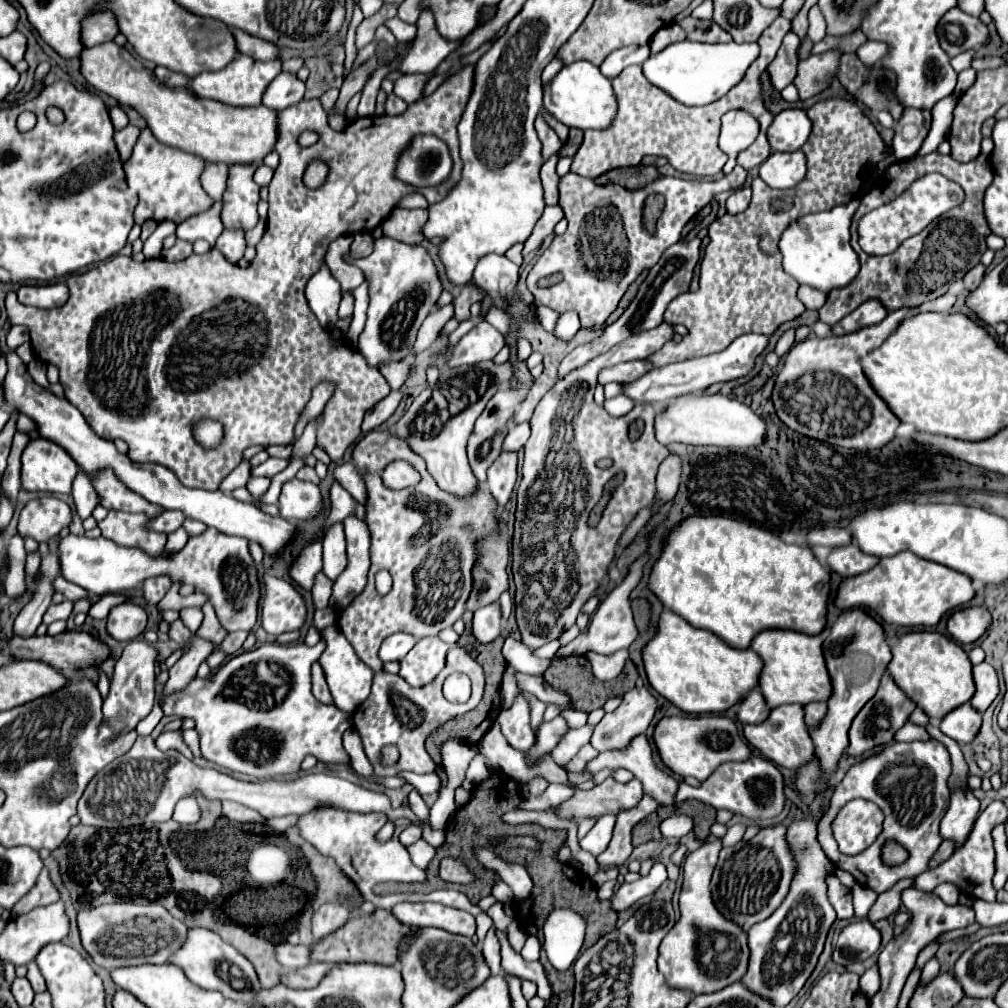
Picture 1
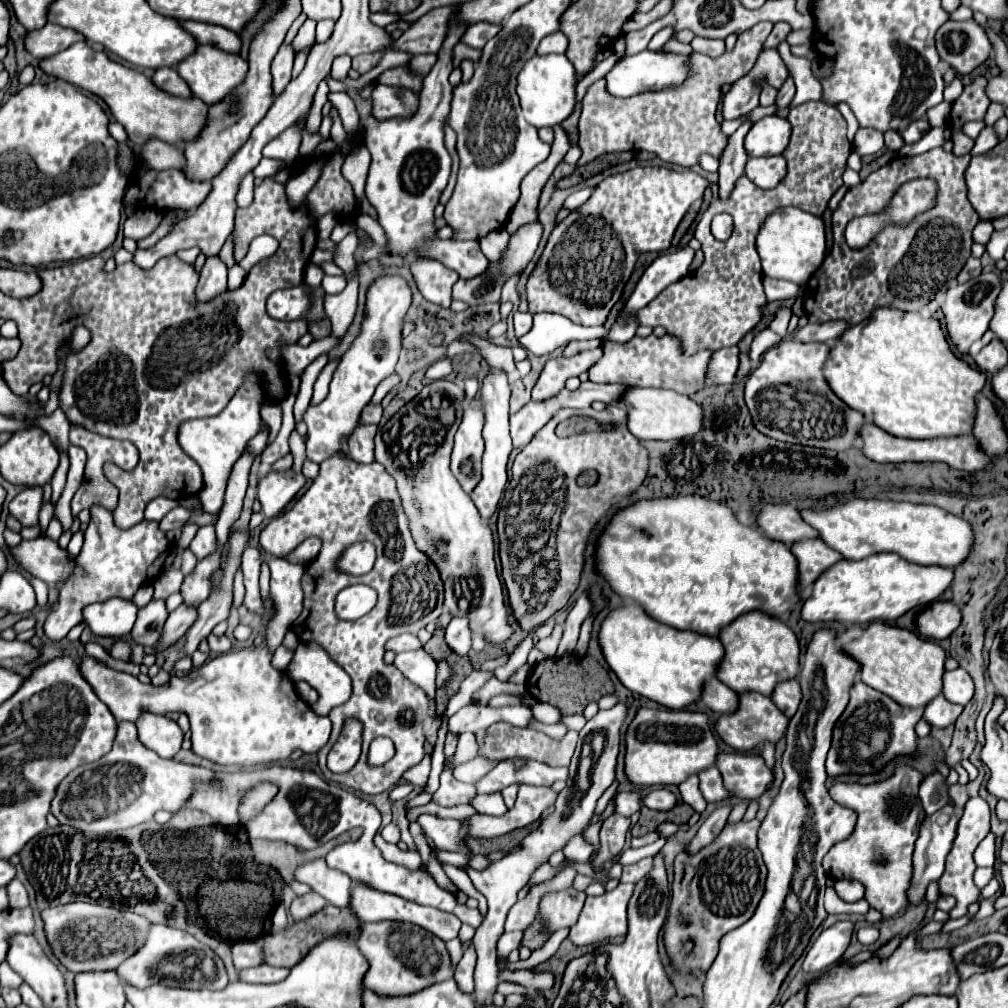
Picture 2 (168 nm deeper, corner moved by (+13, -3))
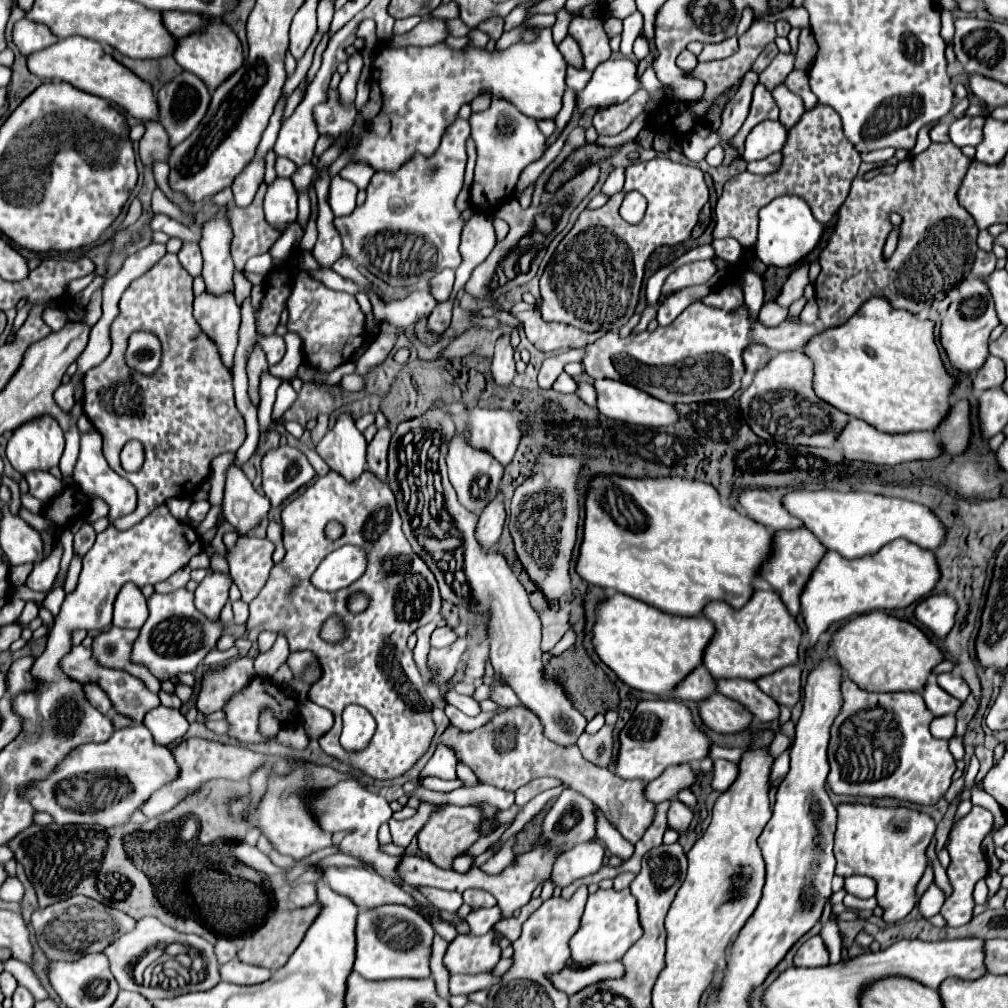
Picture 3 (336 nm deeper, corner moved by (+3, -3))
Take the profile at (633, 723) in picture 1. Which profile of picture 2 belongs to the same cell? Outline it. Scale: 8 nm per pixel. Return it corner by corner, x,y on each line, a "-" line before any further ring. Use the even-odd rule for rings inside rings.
617,704
609,710
597,712
595,718
591,718
583,730
579,732
577,748
569,766
569,778
567,786
557,794
553,814
545,816
541,824
529,832
523,840
519,850
503,856
497,862
491,862
483,870
467,868
467,876
471,878
473,886
487,898
487,918
483,924
475,930
473,944
477,952
477,966
475,966
475,1002
477,1004
491,1004
491,996
495,992
495,986
499,984
499,968
495,960
495,946
499,936
503,934
503,924
507,918
507,912
511,906
517,902
517,894
527,886
531,880
531,874
543,866
549,856
569,842
569,838
583,834
587,826
591,824
593,812
595,812
595,802
601,798
601,794
615,782
615,764
617,764
617,754
619,754
619,744
621,744
621,724
625,720
627,708
625,704
-
589,768
589,770
587,770

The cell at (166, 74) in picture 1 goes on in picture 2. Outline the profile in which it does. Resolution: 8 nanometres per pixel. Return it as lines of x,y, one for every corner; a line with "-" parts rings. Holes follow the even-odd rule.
159,68
153,76
153,84
165,92
169,92
171,96
183,96
183,98
191,98
193,92
189,90
187,82
175,72
175,68

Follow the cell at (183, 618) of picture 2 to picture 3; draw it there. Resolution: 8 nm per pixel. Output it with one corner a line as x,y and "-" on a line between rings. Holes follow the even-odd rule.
219,572
207,576
195,590
195,608
207,616
209,620
219,620
219,612
223,610
229,594
231,578

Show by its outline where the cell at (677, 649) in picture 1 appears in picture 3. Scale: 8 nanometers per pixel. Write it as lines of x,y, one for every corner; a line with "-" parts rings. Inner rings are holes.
611,594
597,614
593,626
593,644
599,658
631,688
657,694
659,698
671,696
673,690
703,664
703,654
715,636
715,626
705,618
681,620
669,616
641,600
627,594

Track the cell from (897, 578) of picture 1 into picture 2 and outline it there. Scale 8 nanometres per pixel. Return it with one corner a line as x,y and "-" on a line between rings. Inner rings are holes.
883,552
883,556
867,556
867,560
851,562
851,560
839,560
835,566
827,568
813,584
813,590
809,598
805,600
801,608
801,618
805,622
843,622
843,624
871,624
871,622
887,622
897,620
907,610
915,606
925,606
937,600
953,582
953,572
949,568
927,568
921,564
911,564
903,560
901,556
895,556
895,552

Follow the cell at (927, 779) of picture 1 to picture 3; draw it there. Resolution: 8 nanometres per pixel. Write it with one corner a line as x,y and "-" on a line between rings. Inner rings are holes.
849,804
837,806
839,822
835,832
835,874
847,878
853,874
865,874
877,882
877,904
883,908
883,920
895,924
903,920
919,902
915,892
925,866
925,850
935,836
935,822
929,814
915,808
877,808
871,804

